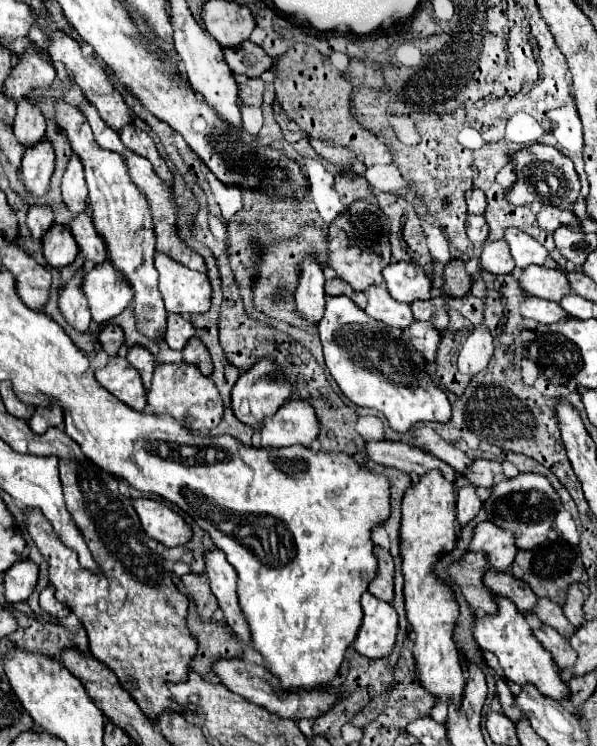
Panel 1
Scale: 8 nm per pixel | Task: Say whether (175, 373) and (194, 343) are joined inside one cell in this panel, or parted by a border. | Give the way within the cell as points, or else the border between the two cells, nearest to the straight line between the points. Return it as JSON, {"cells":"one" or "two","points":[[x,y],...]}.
{"cells":"two","points":[[183,361],[185,361],[187,364],[197,366],[197,368],[201,371],[201,374],[206,375],[206,377],[210,377]]}

